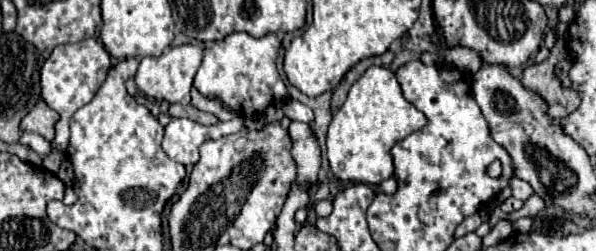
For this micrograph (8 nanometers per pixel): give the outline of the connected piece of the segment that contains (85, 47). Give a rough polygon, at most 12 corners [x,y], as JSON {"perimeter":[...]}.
{"perimeter":[[95,38],[57,46],[41,98],[59,112],[64,153],[71,114],[93,100],[111,60]]}

